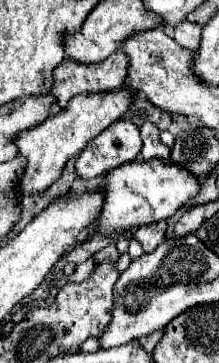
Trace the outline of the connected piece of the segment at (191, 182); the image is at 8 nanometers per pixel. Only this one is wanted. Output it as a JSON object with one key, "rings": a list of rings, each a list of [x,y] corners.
{"rings":[[[170,159],[128,161],[126,165],[120,165],[108,173],[104,191],[104,211],[96,221],[96,233],[110,235],[114,231],[120,233],[138,225],[148,225],[172,217],[182,205],[198,195],[200,181],[188,169],[174,165]]]}

